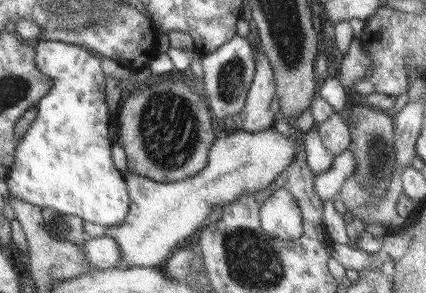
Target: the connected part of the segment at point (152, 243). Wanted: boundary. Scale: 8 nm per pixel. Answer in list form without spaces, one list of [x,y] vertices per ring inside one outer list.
[[[274,126],[259,132],[238,129],[232,134],[226,133],[216,138],[209,151],[209,162],[199,175],[182,181],[162,183],[130,172],[126,180],[132,197],[131,212],[125,223],[120,226],[107,227],[107,235],[117,241],[117,246],[121,249],[121,269],[135,268],[135,266],[139,268],[159,266],[165,258],[169,258],[169,254],[177,248],[177,244],[183,244],[195,230],[205,226],[205,220],[215,206],[235,203],[236,200],[240,200],[240,196],[254,194],[272,184],[294,162],[300,141],[303,143],[301,138],[287,137],[278,132]]]

